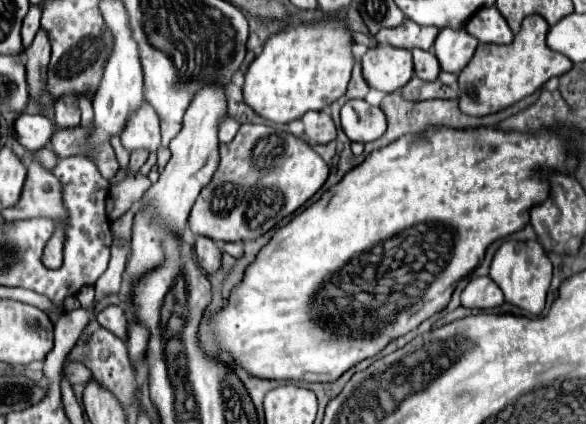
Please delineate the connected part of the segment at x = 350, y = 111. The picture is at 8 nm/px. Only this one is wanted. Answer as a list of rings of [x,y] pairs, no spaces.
[[[347,100],[341,108],[341,128],[353,142],[371,142],[383,136],[387,128],[385,114],[379,106],[371,106],[365,100]]]

